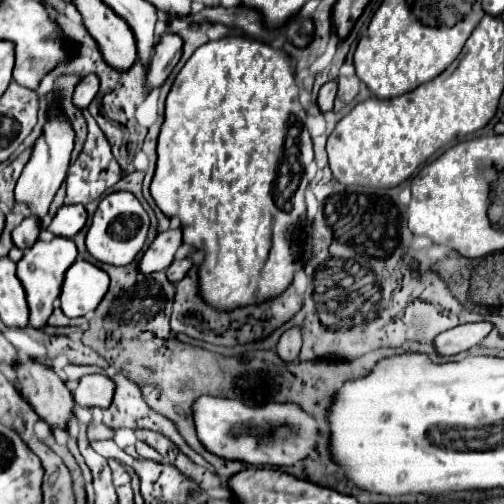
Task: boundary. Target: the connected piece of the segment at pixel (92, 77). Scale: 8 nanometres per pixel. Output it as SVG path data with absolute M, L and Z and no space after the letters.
M88 74L84 80L80 80L76 84L76 88L72 92L72 104L78 110L84 110L96 96L96 90L98 90L98 78L96 78L96 74Z

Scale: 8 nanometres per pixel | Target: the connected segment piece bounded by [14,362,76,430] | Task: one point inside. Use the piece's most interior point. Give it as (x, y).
(51, 400)

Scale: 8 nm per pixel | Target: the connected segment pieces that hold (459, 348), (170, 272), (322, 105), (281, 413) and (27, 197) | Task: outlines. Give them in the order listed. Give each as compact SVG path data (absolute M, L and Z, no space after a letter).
M488 322L462 324L462 326L456 326L456 328L448 330L448 332L442 332L434 340L434 348L436 348L438 356L454 356L454 354L466 352L472 346L476 346L478 342L482 342L482 338L490 330L492 330L492 324L488 324Z
M174 260L174 262L168 266L168 270L166 270L168 280L174 282L174 284L180 282L180 280L186 276L186 272L190 270L190 266L192 266L190 260Z
M336 82L324 84L324 86L320 88L320 92L318 92L318 108L320 108L322 112L332 110L334 98L336 98Z
M200 396L192 404L194 426L200 444L218 458L238 460L254 466L292 466L310 458L318 450L320 424L294 402L270 402L260 408L250 408L240 400Z
M50 116L42 136L36 140L34 150L32 150L32 158L26 164L16 190L14 190L14 198L18 204L24 204L26 208L30 208L30 212L38 218L38 222L44 226L46 224L46 216L48 216L48 206L54 198L54 194L58 192L60 184L66 178L66 170L70 164L70 152L74 146L74 130L70 126L70 122L64 116Z

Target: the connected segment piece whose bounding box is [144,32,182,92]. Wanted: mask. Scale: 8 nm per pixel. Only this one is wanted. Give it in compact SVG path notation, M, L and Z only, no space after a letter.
M172 32L162 34L160 42L154 48L154 58L152 58L152 62L148 66L148 72L146 72L144 90L152 92L154 88L160 88L166 82L166 78L170 76L172 68L180 60L180 56L182 56L180 36L176 36Z

